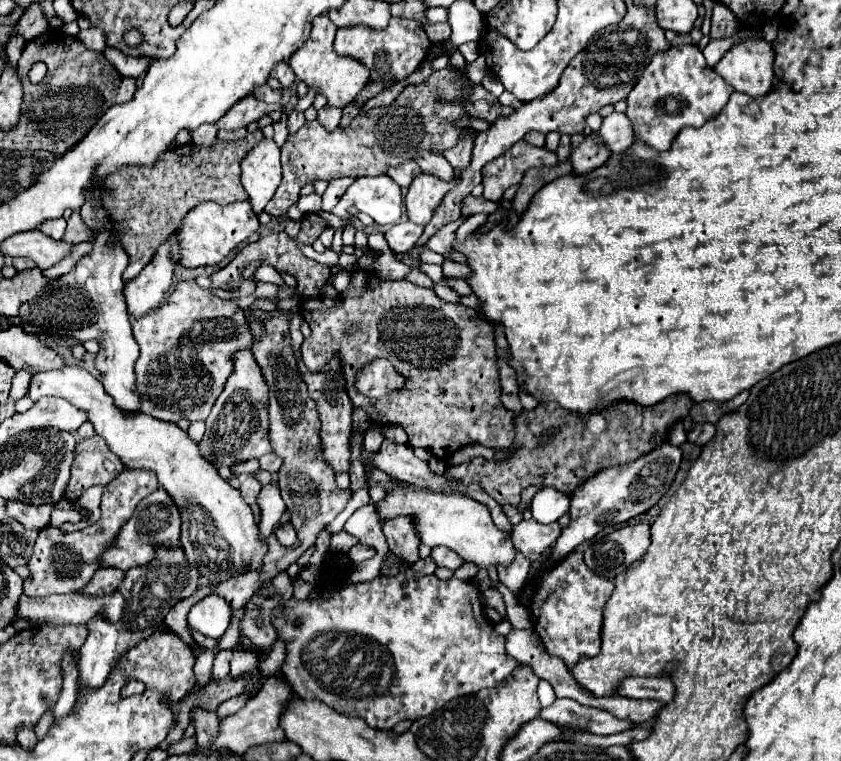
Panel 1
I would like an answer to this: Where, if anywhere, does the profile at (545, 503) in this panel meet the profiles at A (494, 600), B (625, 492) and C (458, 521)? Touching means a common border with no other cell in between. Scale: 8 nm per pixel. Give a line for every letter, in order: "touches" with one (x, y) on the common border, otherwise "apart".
A: apart
B: touches (570, 504)
C: apart

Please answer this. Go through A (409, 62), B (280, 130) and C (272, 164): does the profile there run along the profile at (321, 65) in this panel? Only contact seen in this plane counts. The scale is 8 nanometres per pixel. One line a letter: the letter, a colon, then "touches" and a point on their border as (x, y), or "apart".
A: touches (349, 57)
B: apart
C: apart

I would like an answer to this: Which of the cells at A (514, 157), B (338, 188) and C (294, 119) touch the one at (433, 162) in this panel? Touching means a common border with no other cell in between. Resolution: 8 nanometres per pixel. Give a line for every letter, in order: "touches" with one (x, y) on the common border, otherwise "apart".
A: apart
B: apart
C: apart

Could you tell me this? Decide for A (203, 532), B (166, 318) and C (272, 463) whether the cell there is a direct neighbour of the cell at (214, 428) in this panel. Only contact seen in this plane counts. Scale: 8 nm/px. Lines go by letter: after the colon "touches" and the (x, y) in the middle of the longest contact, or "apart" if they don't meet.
A: touches (209, 461)
B: touches (227, 380)
C: touches (265, 454)

